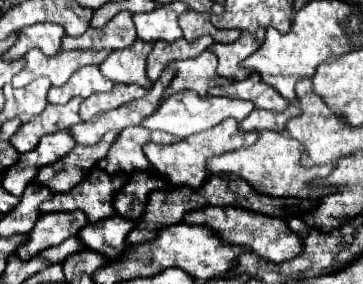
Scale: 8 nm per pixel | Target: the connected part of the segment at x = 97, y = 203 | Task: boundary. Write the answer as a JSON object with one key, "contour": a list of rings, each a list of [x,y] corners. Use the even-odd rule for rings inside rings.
{"contour":[[[94,167],[92,173],[73,189],[52,195],[40,205],[40,213],[54,211],[84,211],[88,223],[112,217],[112,197],[128,181],[128,177],[110,177],[106,171]]]}

